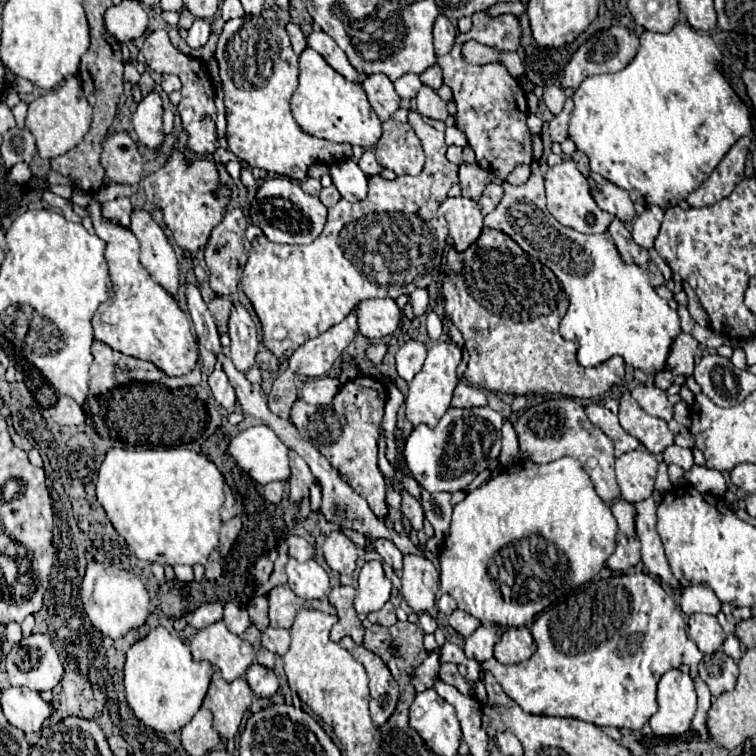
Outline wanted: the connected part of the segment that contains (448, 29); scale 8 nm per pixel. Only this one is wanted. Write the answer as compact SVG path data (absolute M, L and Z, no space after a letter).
M440 14L434 22L434 50L436 50L436 56L444 56L446 52L450 52L452 48L452 42L456 38L456 28L452 26L452 22Z

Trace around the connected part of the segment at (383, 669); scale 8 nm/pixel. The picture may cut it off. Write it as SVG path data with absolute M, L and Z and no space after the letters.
M350 636L338 642L346 648L358 662L364 664L370 676L370 716L376 726L382 726L394 712L398 702L398 684L392 678L388 666L380 660L380 656L368 652L362 644L356 644Z

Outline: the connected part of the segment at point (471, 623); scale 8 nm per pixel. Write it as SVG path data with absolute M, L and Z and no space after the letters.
M454 610L450 616L450 626L462 636L470 636L480 626L480 620L476 620L474 616L470 616L464 610Z

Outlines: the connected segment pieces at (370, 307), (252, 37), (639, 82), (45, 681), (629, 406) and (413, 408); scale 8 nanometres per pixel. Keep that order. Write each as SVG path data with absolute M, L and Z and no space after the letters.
M392 298L362 300L356 306L358 332L370 340L390 336L400 326L402 312Z
M274 10L228 20L214 56L220 64L230 134L228 146L240 160L248 162L252 168L304 180L312 164L332 164L342 158L352 158L350 144L336 144L310 136L302 132L292 118L290 98L298 86L298 56Z
M676 24L672 28L672 32L668 34L656 34L656 32L642 32L640 36L640 50L636 54L636 58L620 72L616 74L600 74L600 76L590 76L586 78L574 92L572 100L574 100L574 110L572 110L572 118L568 124L568 138L576 144L578 150L582 150L588 158L590 158L590 168L592 172L604 176L606 180L610 180L612 184L628 190L632 194L632 200L644 206L660 206L662 210L674 208L680 202L684 202L710 174L712 170L718 166L718 162L724 158L724 154L730 150L730 146L746 136L752 128L750 124L750 116L748 116L748 108L744 106L744 102L736 96L736 92L730 88L730 84L724 80L724 76L716 70L714 61L722 61L723 55L716 44L712 44L714 40L708 34L700 34L696 30L692 30L688 24Z
M44 634L22 638L4 662L12 686L26 686L36 692L54 690L64 674L58 652Z
M624 392L620 398L618 418L622 428L634 438L638 438L652 454L664 452L674 442L674 434L668 430L666 422L662 418L646 414L630 392Z
M450 342L436 344L428 350L428 358L426 358L422 370L414 376L408 396L406 396L406 418L412 422L412 426L426 424L426 426L434 428L438 424L438 420L444 416L444 412L450 408L452 392L458 384L456 368L458 368L460 360L462 360L460 348L452 346Z

